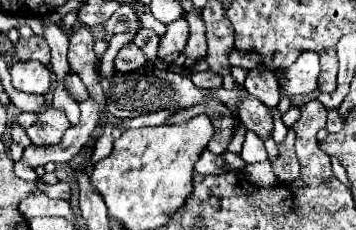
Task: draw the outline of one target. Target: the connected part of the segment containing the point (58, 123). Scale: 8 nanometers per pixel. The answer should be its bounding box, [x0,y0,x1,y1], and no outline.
[27,108,71,146]

